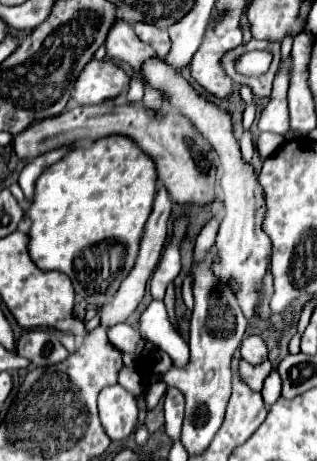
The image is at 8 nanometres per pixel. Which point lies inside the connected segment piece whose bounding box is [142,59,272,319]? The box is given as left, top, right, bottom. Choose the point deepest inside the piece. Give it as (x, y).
(243, 249)

